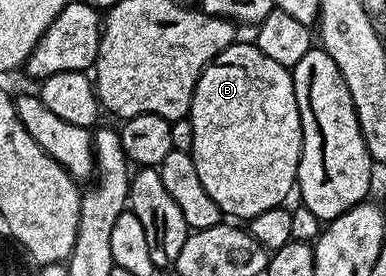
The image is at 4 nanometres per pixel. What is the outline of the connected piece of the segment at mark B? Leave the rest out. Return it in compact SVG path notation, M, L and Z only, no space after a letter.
M237 42L232 44L226 50L222 50L222 54L218 54L218 58L214 58L207 64L194 86L192 105L186 118L194 128L191 153L194 170L198 174L198 182L202 182L202 190L206 190L206 194L214 202L214 206L218 206L218 210L225 217L234 218L230 216L237 216L238 219L244 220L244 222L251 222L258 214L266 214L266 210L274 210L281 207L285 203L284 199L291 192L293 195L296 188L298 162L302 154L302 122L298 114L298 102L294 98L292 73L286 66L274 62L274 58L266 58L266 54L262 54L262 50L258 50L255 43L248 42L248 44L243 44L243 42Z

